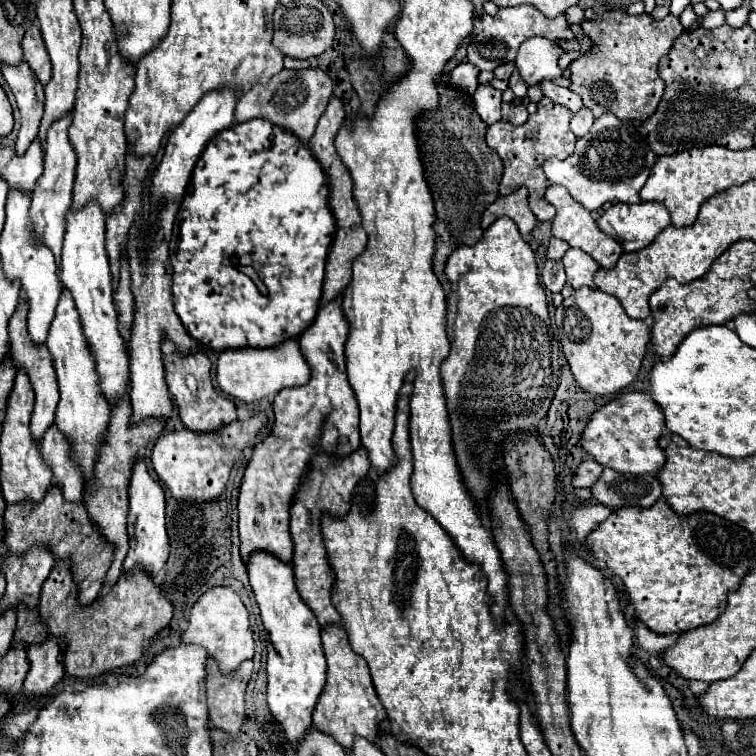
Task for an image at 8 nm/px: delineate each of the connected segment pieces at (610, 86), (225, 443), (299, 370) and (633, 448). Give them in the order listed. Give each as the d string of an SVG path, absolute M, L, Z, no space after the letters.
M609 8L583 20L581 28L595 40L597 52L571 62L571 90L583 98L583 106L587 106L595 118L603 112L613 112L621 120L647 120L663 96L663 80L657 72L657 64L659 58L669 52L677 34L683 32L679 18L669 14L663 20L655 20L647 12L631 16L623 8Z
M257 414L247 422L237 420L233 424L223 426L219 434L195 434L187 428L179 432L171 432L157 440L151 454L153 468L177 502L187 502L187 500L213 502L225 490L231 468L235 466L239 452L243 452L245 446L253 444L253 440L257 438L259 430L265 428L265 424L267 418L263 414Z
M287 340L285 344L277 346L277 348L243 348L243 350L223 350L219 354L217 360L217 384L219 388L231 396L237 398L241 402L257 402L257 400L273 400L275 394L279 394L283 388L297 388L309 382L309 366L299 350L299 342L297 340Z
M625 392L615 400L599 408L581 436L581 446L595 456L597 462L609 466L617 472L629 474L649 474L659 472L667 458L659 446L659 436L665 428L665 414L661 406L653 404L653 398L645 392Z

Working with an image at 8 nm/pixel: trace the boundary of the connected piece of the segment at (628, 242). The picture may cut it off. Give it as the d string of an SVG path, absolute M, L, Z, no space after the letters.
M639 202L633 206L615 204L597 220L601 232L607 234L607 226L613 230L613 238L621 244L623 252L637 252L649 246L669 224L667 208L657 202Z

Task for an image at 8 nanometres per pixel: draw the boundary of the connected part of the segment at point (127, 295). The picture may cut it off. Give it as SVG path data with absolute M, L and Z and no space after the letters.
M127 258L121 260L121 282L119 288L113 296L115 300L115 308L119 314L119 332L125 338L125 342L129 342L129 332L131 332L131 322L133 322L133 294L129 290L131 278L129 278L129 264Z

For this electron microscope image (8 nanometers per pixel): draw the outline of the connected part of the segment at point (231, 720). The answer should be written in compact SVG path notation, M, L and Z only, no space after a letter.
M207 662L207 704L213 726L239 734L245 722L245 690L253 674L253 662L245 662L231 676L221 674L217 662Z

